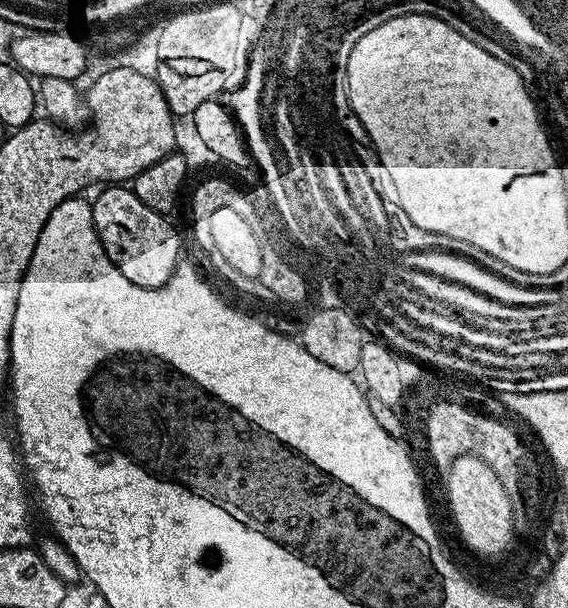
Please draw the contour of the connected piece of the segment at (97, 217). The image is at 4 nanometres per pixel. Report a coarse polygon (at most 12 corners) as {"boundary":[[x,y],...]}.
{"boundary":[[105,185],[93,226],[128,281],[166,284],[182,242],[131,187]]}

